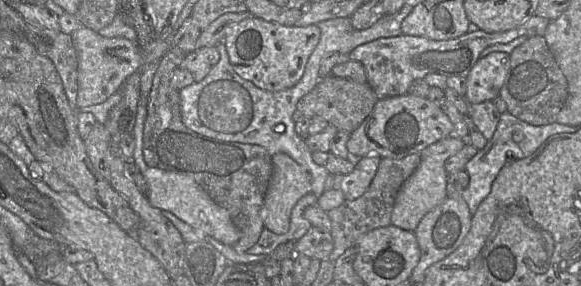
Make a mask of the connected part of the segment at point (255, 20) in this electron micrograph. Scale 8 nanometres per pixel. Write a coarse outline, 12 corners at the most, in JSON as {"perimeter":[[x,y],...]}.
{"perimeter":[[253,16],[223,42],[238,75],[261,89],[300,81],[317,24]]}

